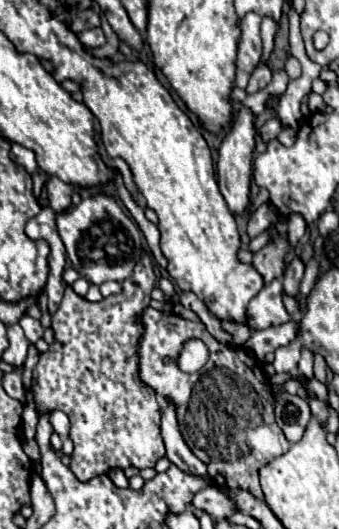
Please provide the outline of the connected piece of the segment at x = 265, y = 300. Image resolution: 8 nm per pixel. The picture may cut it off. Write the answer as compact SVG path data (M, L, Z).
M276 278L270 284L266 284L248 304L246 314L248 326L252 330L264 330L270 326L280 326L290 320L290 314L286 312L282 304L282 280Z

